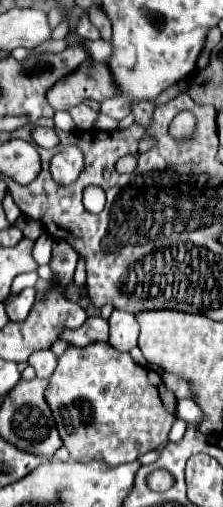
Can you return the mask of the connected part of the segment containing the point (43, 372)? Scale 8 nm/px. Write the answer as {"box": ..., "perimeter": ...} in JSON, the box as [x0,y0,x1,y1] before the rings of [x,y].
{"box":[29,350,57,380],"perimeter":[[[41,350],[29,356],[29,364],[35,368],[37,378],[49,380],[49,376],[53,374],[53,368],[57,366],[57,356],[51,350]]]}

